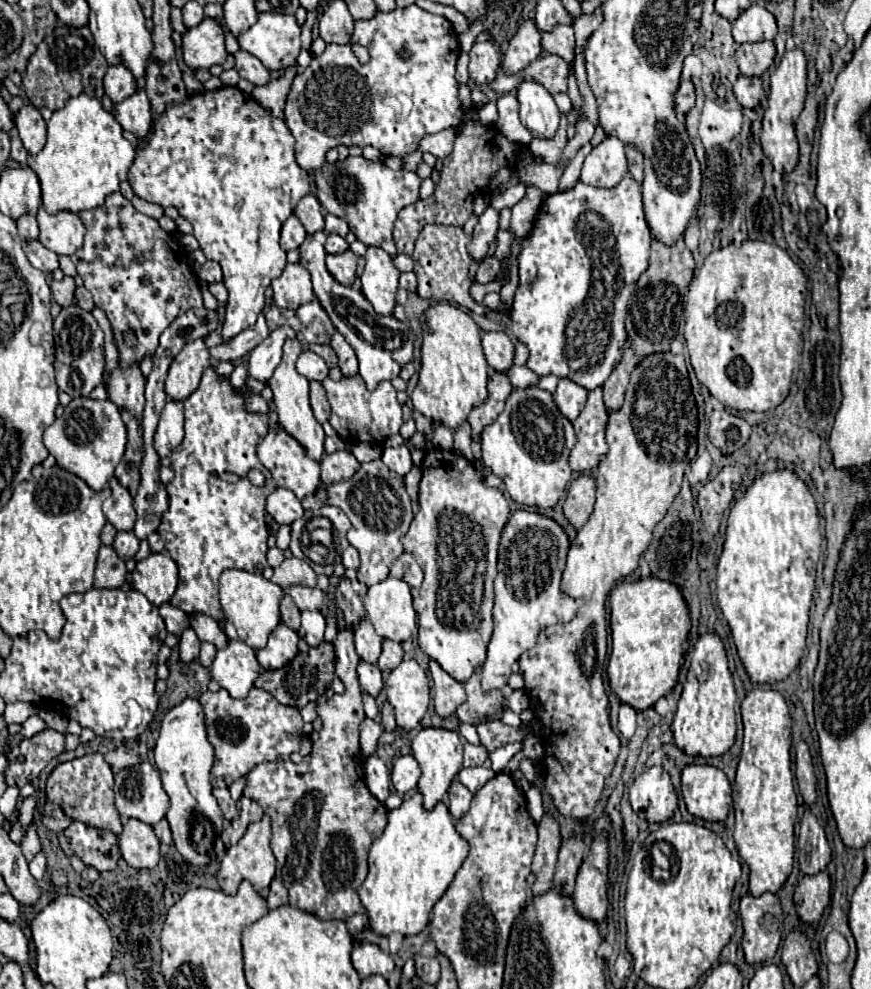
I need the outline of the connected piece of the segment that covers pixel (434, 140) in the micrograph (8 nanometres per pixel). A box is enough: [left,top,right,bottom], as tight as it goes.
[420,129,456,159]

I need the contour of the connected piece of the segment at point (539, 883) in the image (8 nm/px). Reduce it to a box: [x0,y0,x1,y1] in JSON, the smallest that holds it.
[532,813,562,895]

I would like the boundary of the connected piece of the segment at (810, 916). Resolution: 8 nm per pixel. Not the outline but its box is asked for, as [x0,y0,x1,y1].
[794,871,830,923]

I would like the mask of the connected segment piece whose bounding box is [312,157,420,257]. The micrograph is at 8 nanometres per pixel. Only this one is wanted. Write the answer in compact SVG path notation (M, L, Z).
M346 157L344 161L324 163L320 169L312 171L316 183L316 197L320 205L344 219L350 231L366 247L380 247L390 257L396 257L396 245L392 239L392 225L402 207L418 199L420 177L412 171L394 171L380 161L368 161L364 157Z

